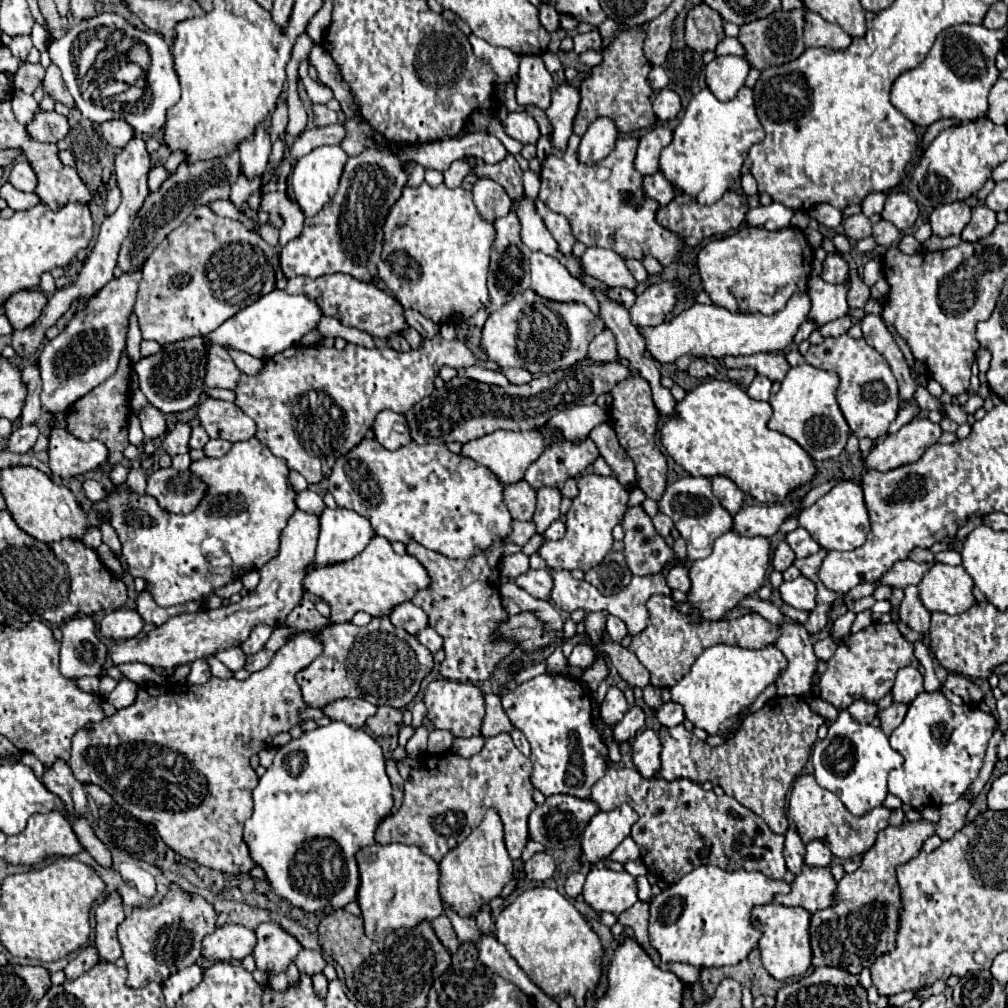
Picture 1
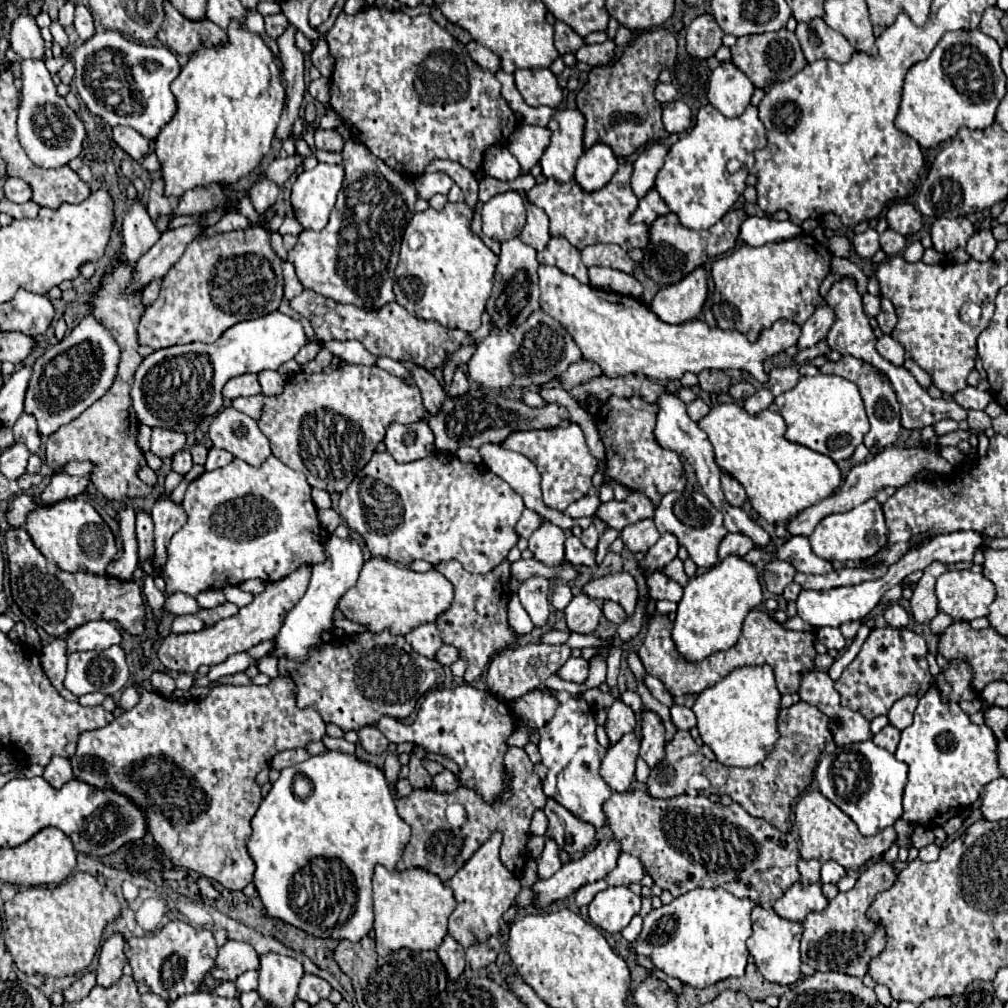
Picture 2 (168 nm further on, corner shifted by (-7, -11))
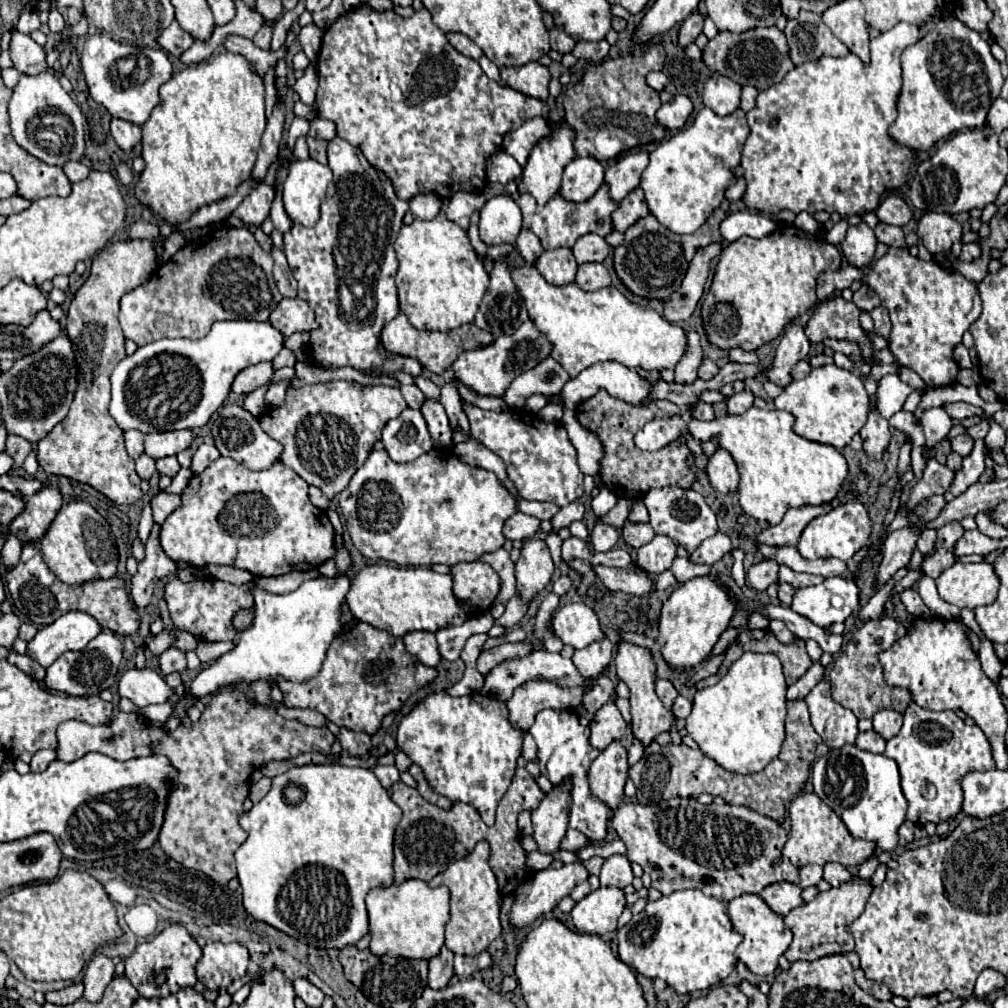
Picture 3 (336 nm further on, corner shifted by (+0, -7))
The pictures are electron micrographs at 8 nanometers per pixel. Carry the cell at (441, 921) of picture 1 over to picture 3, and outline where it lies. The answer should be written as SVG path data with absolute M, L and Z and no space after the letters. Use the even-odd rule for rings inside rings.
M441 947L441 953L429 959L429 987L443 989L453 977L453 951Z

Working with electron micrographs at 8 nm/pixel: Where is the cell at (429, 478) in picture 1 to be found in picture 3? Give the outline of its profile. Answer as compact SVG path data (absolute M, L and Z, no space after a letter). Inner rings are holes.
M381 449L381 451L371 451L367 461L357 469L357 473L351 477L351 483L349 487L339 495L339 507L345 515L345 525L347 525L347 531L351 535L351 541L353 545L369 559L383 559L383 561L389 561L389 563L397 563L397 565L417 565L417 567L429 567L433 563L443 563L443 565L455 565L459 561L465 561L465 563L473 563L473 561L479 561L485 553L491 553L491 551L497 551L503 547L505 543L505 537L503 537L503 523L517 511L517 503L515 499L509 495L509 491L503 487L503 483L497 479L497 475L493 471L487 471L487 469L481 469L481 467L471 467L471 465L465 465L463 461L459 461L451 451L429 451L429 453L423 453L421 457L417 457L415 461L411 463L395 463L389 459L387 451Z

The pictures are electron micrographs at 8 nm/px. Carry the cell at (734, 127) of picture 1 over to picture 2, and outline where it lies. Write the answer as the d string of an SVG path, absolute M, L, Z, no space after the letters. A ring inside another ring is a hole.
M704 105L696 115L694 127L670 147L654 187L686 229L708 229L744 193L746 177L754 167L754 151L762 147L766 147L766 131L754 105L734 119L726 119L712 105Z

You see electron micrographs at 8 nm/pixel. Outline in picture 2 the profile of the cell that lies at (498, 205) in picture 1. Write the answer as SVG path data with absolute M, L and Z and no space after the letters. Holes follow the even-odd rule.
M516 191L494 195L482 207L482 231L494 241L508 241L520 235L526 223L524 199Z

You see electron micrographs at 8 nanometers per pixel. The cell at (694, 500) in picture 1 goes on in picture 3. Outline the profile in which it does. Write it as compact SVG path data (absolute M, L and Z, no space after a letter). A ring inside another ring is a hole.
M663 487L651 489L645 497L645 507L649 511L649 523L659 535L671 537L677 545L683 545L685 551L691 555L705 539L717 533L717 517L711 507L705 503L703 495L693 489L677 489L677 487Z

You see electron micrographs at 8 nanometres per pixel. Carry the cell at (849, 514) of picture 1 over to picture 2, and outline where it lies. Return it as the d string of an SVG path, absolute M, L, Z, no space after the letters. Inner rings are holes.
M868 499L862 505L846 511L828 515L816 525L814 533L810 535L810 545L816 557L826 561L860 561L874 557L884 545L888 543L888 529L884 523L882 505L876 499Z

